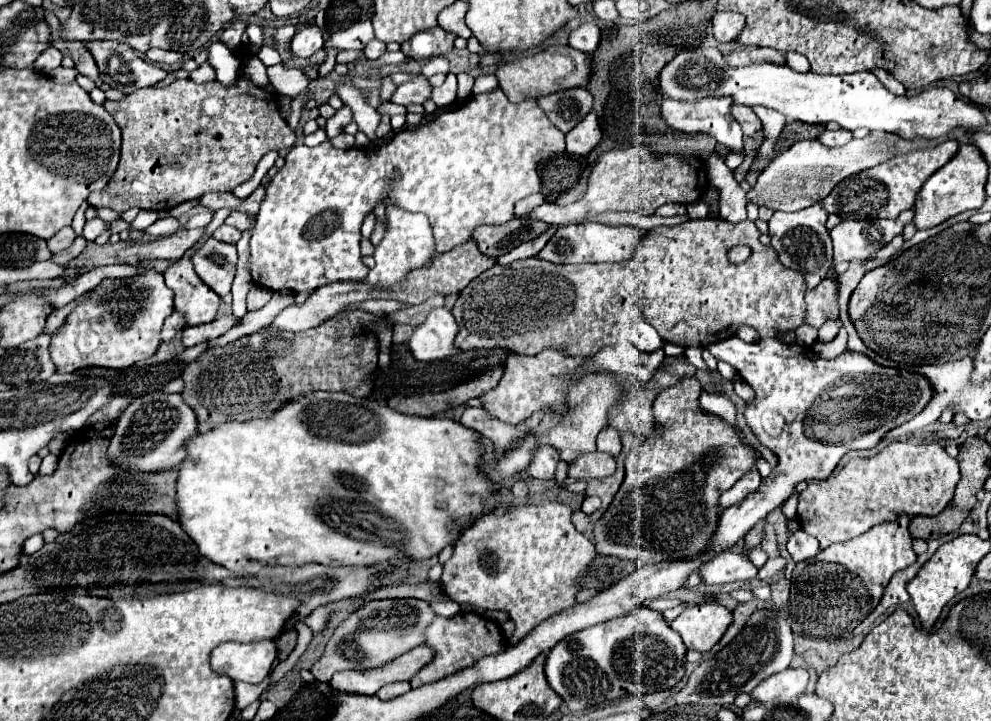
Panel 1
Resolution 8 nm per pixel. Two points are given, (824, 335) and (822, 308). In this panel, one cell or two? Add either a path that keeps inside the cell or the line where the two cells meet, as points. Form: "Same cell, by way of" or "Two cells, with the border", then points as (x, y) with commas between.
Two cells, with the border (819, 330), (828, 320), (839, 320)

